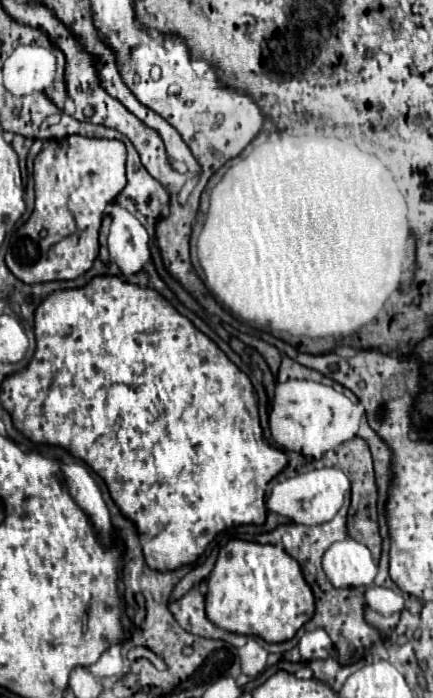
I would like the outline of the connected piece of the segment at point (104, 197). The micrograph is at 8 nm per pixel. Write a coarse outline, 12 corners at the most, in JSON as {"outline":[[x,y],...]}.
{"outline":[[51,139],[35,209],[5,255],[23,283],[77,279],[99,253],[125,145]]}

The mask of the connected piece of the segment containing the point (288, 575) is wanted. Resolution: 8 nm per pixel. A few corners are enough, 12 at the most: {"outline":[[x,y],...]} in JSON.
{"outline":[[231,539],[207,579],[207,619],[267,643],[315,611],[281,545]]}

